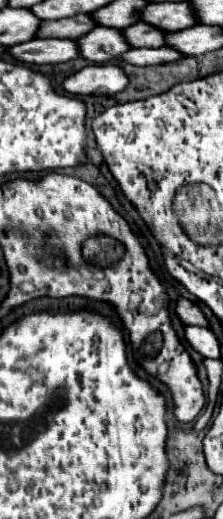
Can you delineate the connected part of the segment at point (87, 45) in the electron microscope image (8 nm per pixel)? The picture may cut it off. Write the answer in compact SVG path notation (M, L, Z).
M94 27L88 35L78 39L80 57L92 61L92 63L110 63L124 51L130 51L128 39L124 39L124 33L120 29L112 27Z

